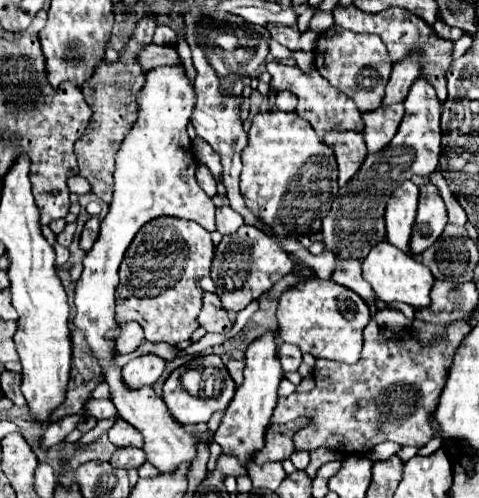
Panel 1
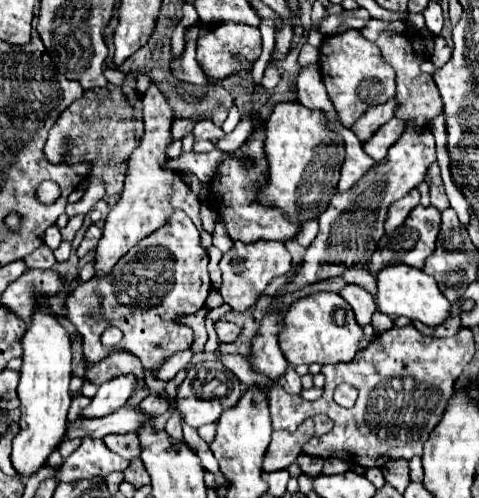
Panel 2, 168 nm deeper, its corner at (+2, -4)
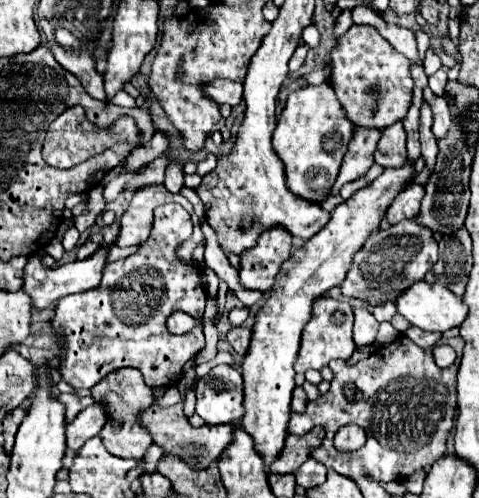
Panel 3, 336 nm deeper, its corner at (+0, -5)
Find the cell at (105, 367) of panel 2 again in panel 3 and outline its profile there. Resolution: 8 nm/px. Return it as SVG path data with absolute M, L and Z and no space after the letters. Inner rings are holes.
M123 367L123 369L115 369L111 371L107 377L103 377L93 389L91 389L91 397L95 401L103 401L107 405L107 415L109 421L105 423L103 431L99 433L103 439L103 445L109 453L117 455L117 457L129 457L129 459L143 459L147 447L153 443L151 435L139 425L137 415L141 411L148 409L153 403L153 393L151 389L145 385L141 371L133 369L133 367Z

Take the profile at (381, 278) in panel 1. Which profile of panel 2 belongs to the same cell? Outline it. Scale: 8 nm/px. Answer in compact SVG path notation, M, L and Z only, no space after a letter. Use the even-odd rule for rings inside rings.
M405 264L389 266L389 268L381 270L381 274L377 276L377 288L379 288L377 306L383 314L407 316L407 318L419 320L427 326L439 326L451 316L449 300L441 294L435 278L425 274L423 270L417 270L417 268L411 268Z

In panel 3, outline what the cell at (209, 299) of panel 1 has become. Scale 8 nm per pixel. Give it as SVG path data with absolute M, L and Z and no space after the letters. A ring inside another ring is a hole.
M233 327L229 333L227 333L227 341L231 343L231 347L237 351L237 353L241 353L241 355L245 355L245 351L247 351L247 347L249 347L249 339L251 339L251 329L247 329L247 327Z

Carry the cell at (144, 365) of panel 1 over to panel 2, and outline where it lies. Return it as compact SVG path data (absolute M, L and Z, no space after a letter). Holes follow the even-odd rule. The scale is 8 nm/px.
M121 376L121 378L113 378L113 380L105 382L105 386L99 386L91 404L81 410L79 420L103 418L103 416L115 412L131 398L131 392L133 392L133 378Z

